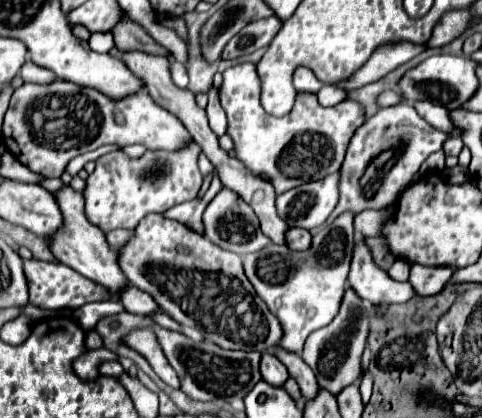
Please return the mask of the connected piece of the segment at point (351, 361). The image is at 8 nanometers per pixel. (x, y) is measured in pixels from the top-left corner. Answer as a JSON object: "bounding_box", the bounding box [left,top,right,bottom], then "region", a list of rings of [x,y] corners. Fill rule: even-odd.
{"bounding_box":[302,288,368,396],"region":[[[348,288],[338,316],[322,330],[312,332],[302,350],[302,358],[314,370],[320,388],[332,392],[332,396],[338,396],[338,392],[342,392],[342,388],[346,388],[358,380],[360,358],[362,358],[364,346],[366,346],[366,338],[368,338],[368,310],[364,308],[364,302]]]}

